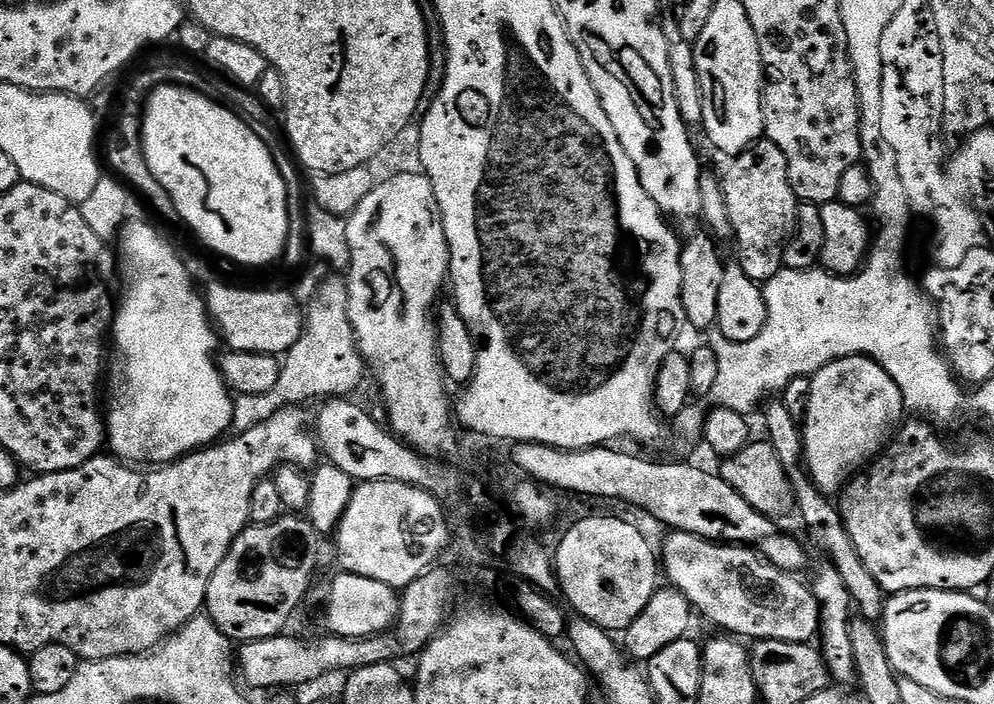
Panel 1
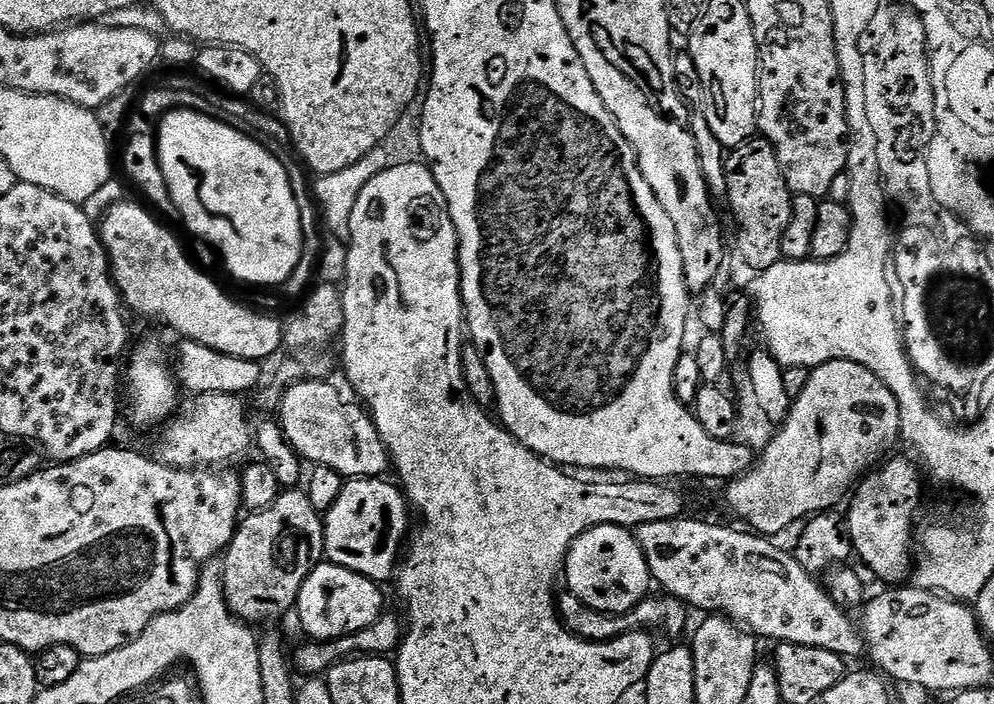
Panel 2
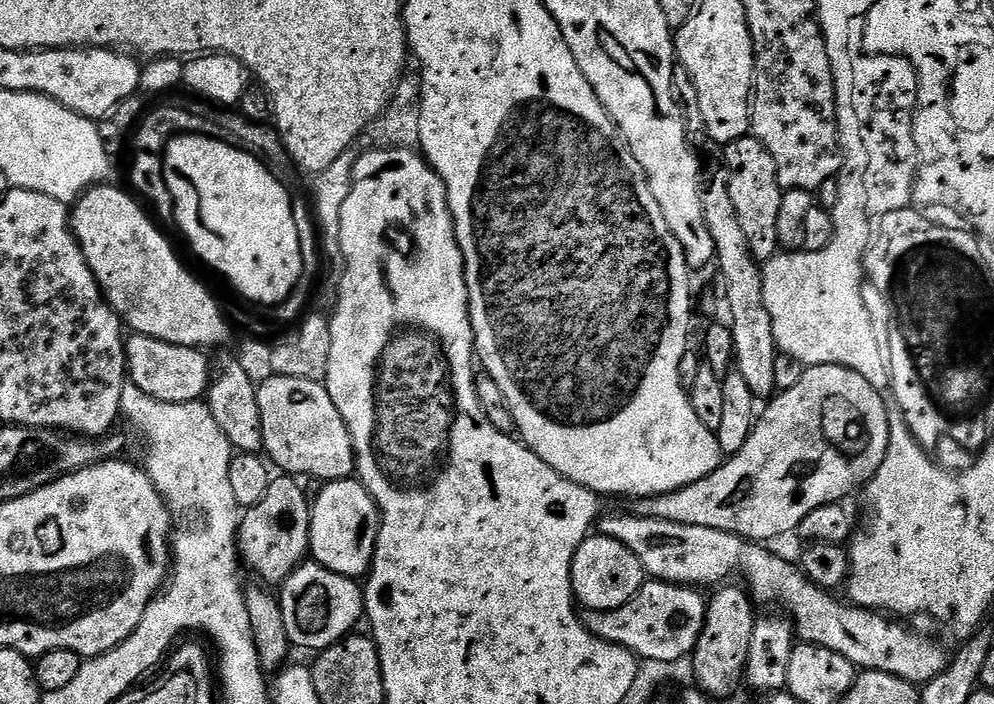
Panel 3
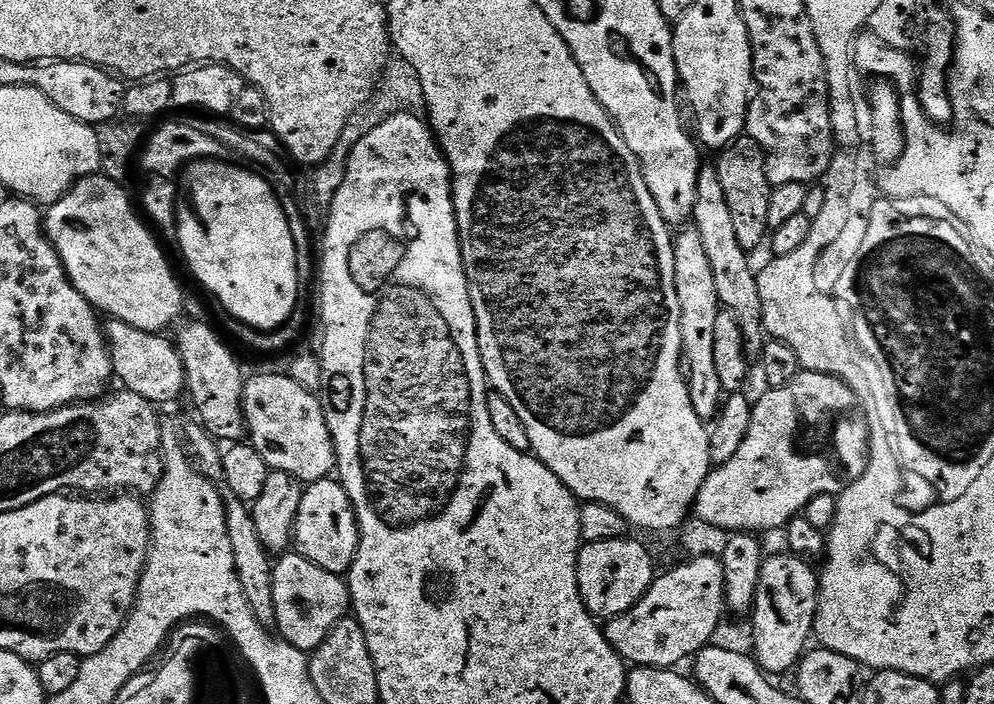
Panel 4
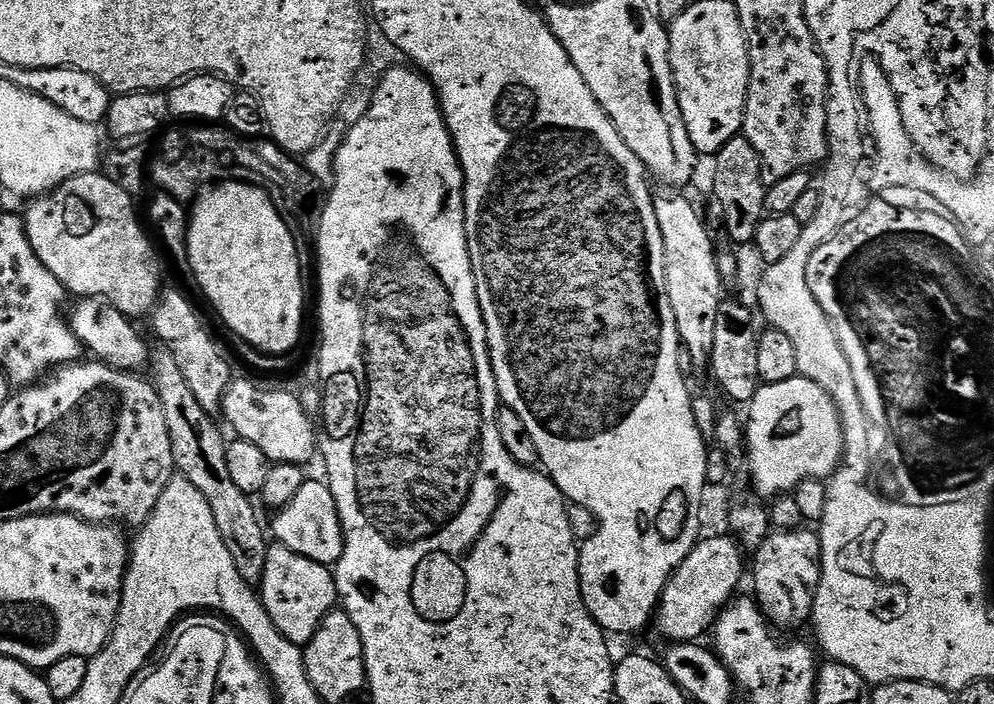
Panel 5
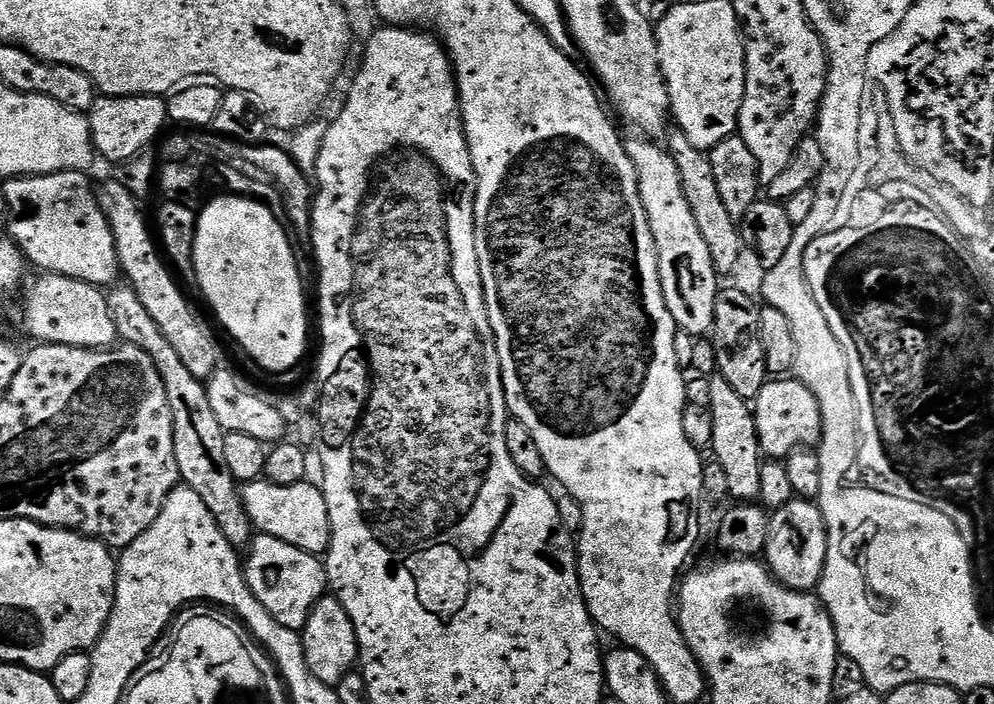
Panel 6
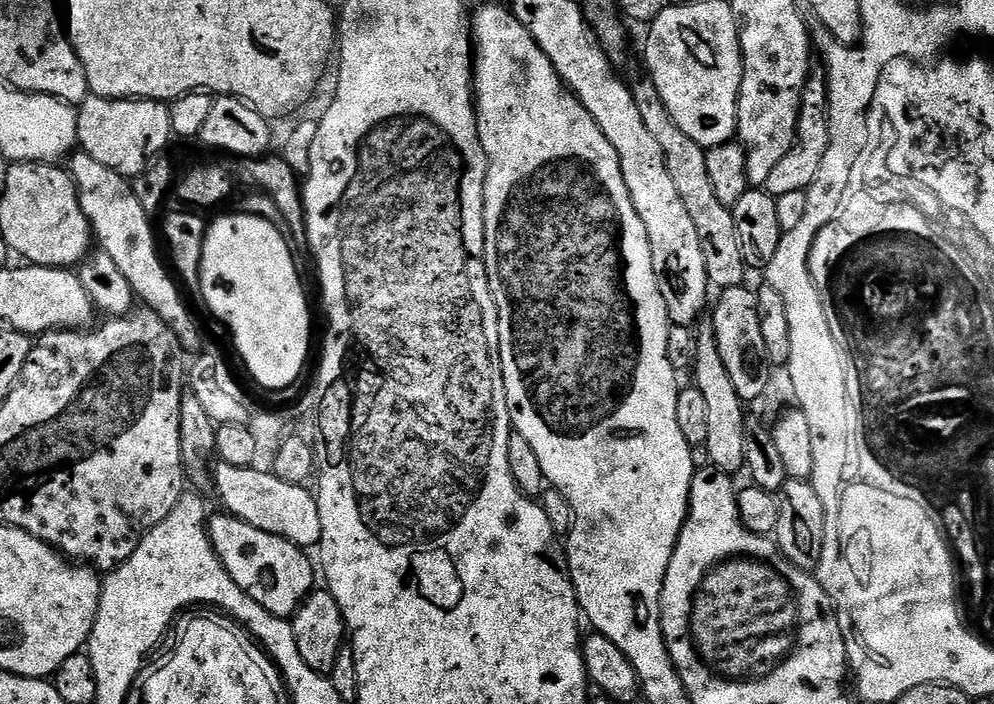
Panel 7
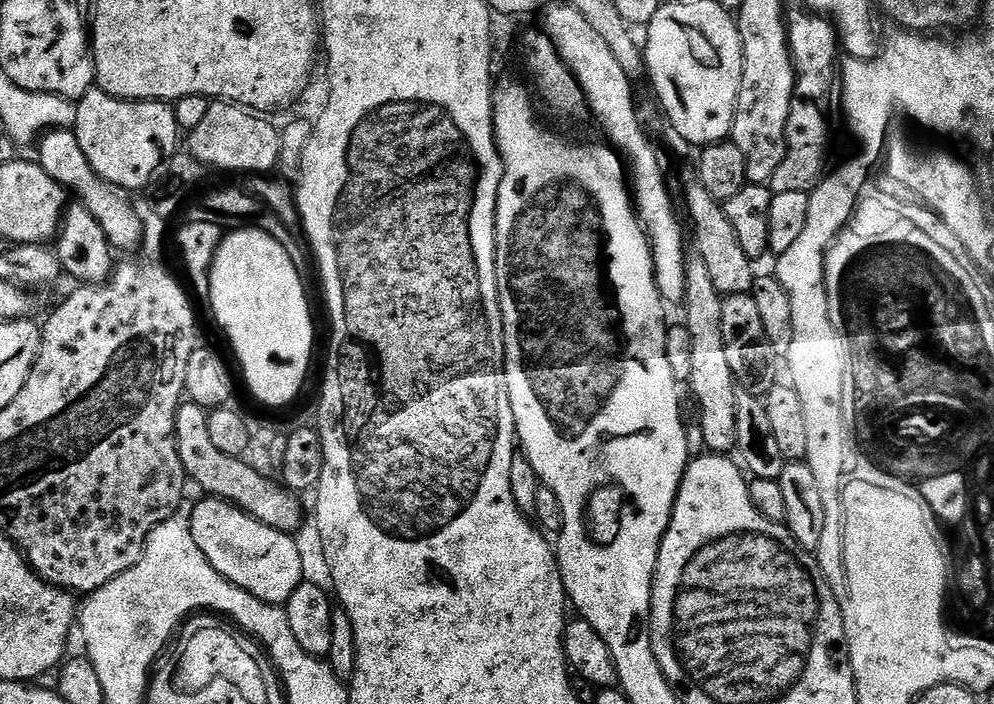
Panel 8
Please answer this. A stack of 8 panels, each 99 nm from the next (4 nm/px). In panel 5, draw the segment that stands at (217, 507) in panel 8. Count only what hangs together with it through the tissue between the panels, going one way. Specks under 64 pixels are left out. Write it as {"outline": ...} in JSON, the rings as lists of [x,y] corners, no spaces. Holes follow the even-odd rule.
{"outline":[[[279,542],[266,554],[266,570],[258,585],[258,595],[274,626],[290,642],[304,647],[312,640],[322,618],[337,607],[336,578],[333,569],[319,564]]]}

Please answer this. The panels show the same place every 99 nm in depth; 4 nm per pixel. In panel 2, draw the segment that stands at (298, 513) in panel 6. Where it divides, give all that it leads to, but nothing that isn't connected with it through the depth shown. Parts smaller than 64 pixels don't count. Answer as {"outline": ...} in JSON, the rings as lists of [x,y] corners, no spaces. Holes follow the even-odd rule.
{"outline":[[[349,479],[323,517],[323,555],[331,563],[377,582],[393,575],[398,564],[395,552],[408,532],[408,512],[410,516],[409,505],[401,489],[395,483],[387,484],[385,480]]]}

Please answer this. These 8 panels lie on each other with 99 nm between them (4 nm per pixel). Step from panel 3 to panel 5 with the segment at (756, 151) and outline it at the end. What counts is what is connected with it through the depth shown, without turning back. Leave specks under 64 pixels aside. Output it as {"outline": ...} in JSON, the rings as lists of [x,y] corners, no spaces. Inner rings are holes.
{"outline":[[[741,134],[726,142],[726,146],[722,146],[722,150],[714,157],[714,163],[716,169],[712,172],[712,192],[716,195],[716,204],[720,207],[724,228],[733,240],[733,245],[751,244],[756,238],[756,228],[766,215],[764,203],[768,188],[762,182],[760,155]]]}

